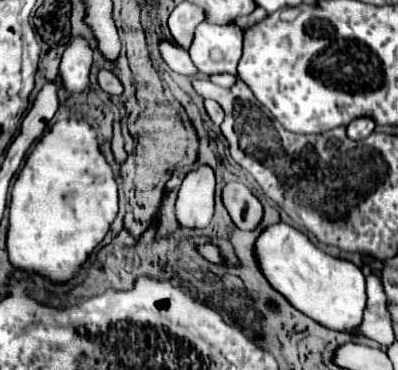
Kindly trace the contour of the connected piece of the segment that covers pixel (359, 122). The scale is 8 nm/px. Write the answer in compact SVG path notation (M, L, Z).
M365 117L353 119L353 123L349 123L349 127L347 127L347 135L349 135L353 141L365 139L369 133L373 133L375 125L377 125L377 123L373 123L373 119L365 119Z

